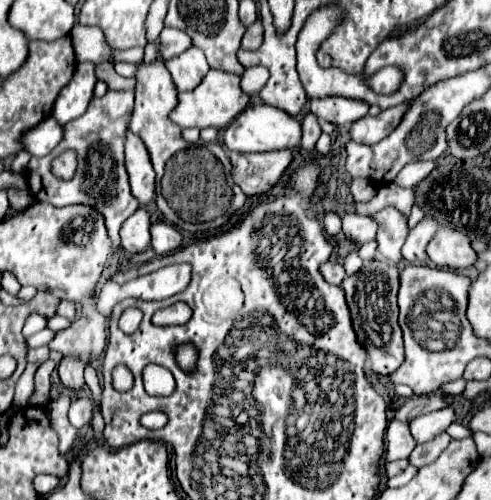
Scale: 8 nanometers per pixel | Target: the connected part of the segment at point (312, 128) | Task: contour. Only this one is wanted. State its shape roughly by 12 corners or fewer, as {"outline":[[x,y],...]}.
{"outline":[[312,112],[302,118],[302,138],[312,150],[322,130]]}

